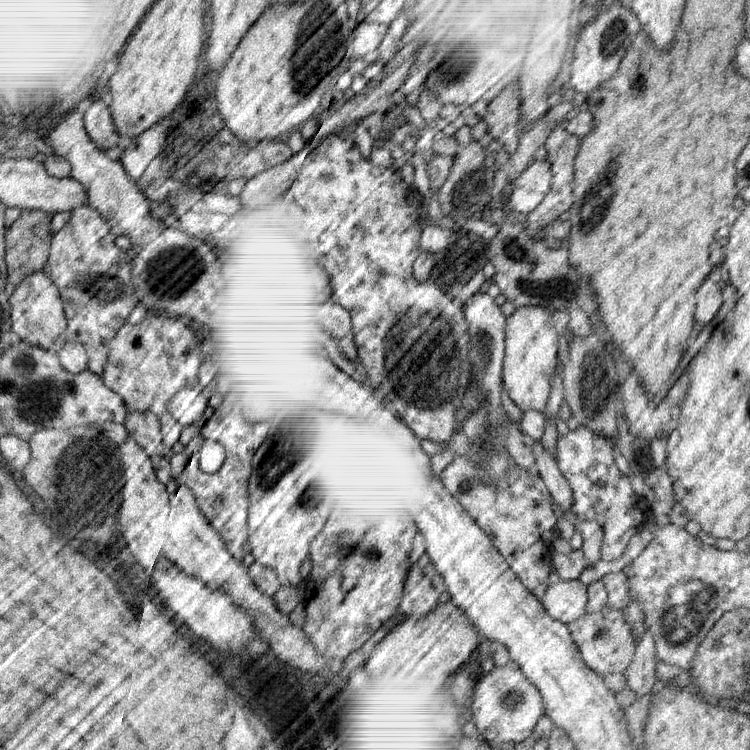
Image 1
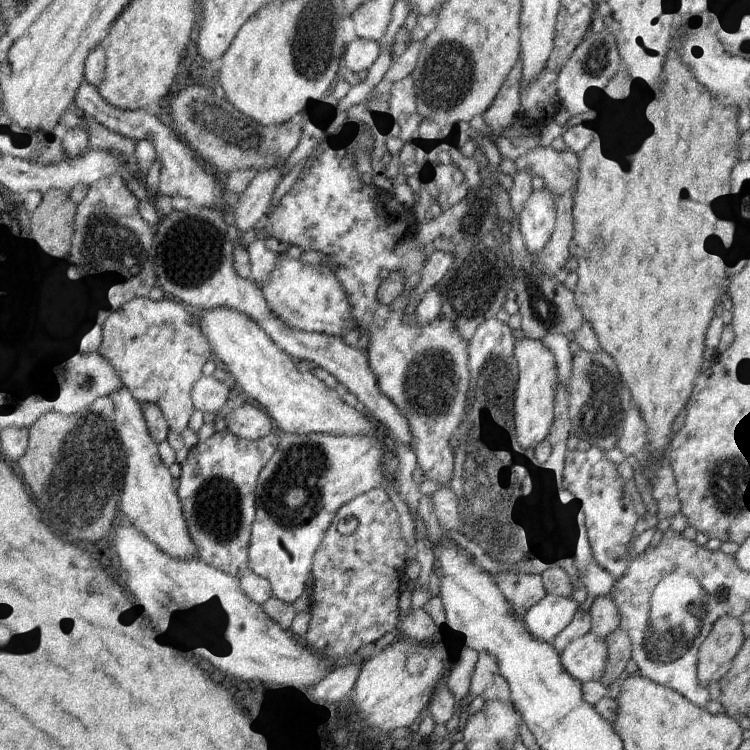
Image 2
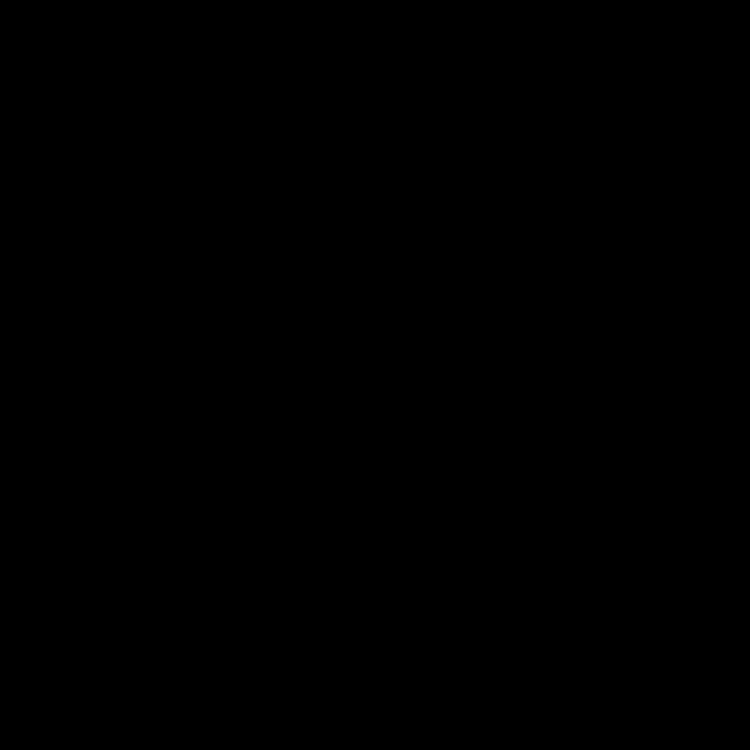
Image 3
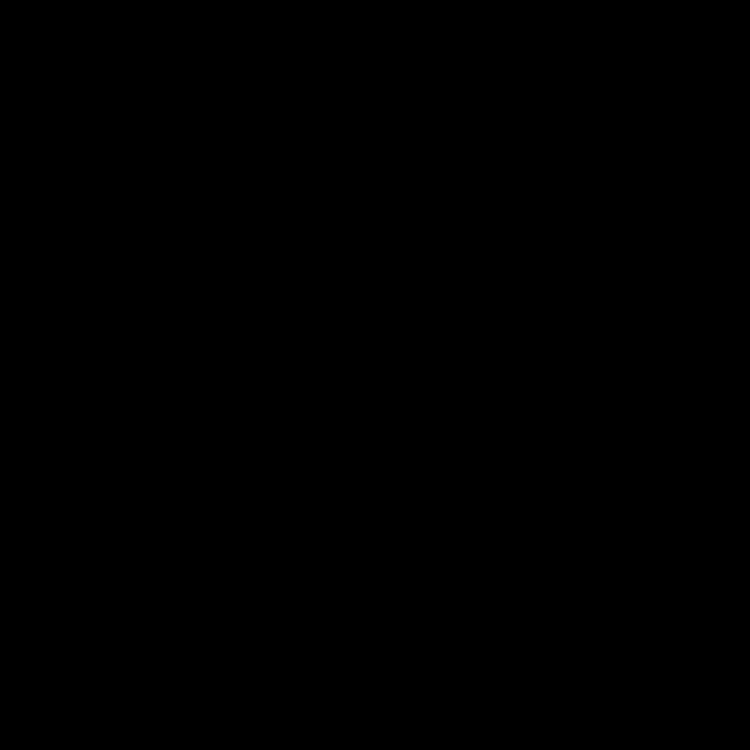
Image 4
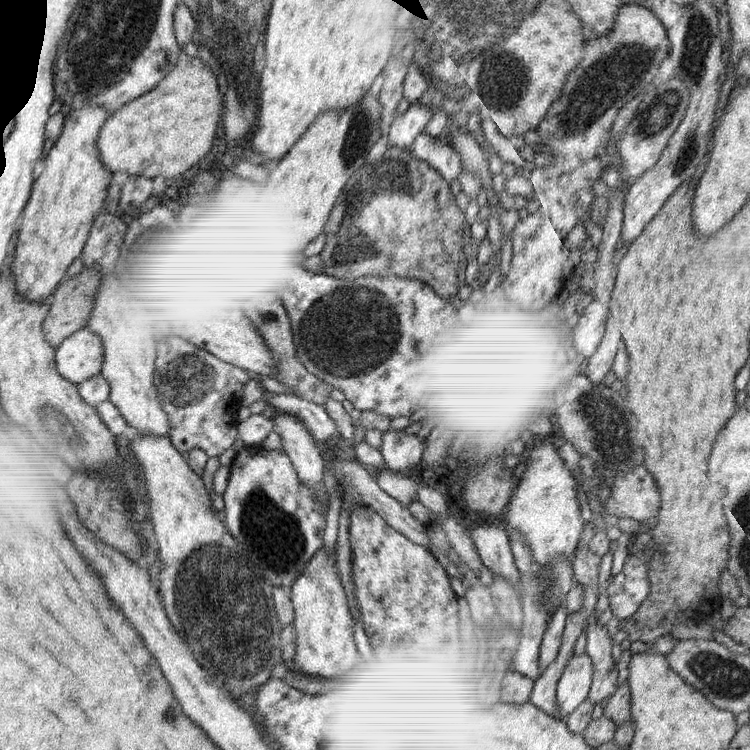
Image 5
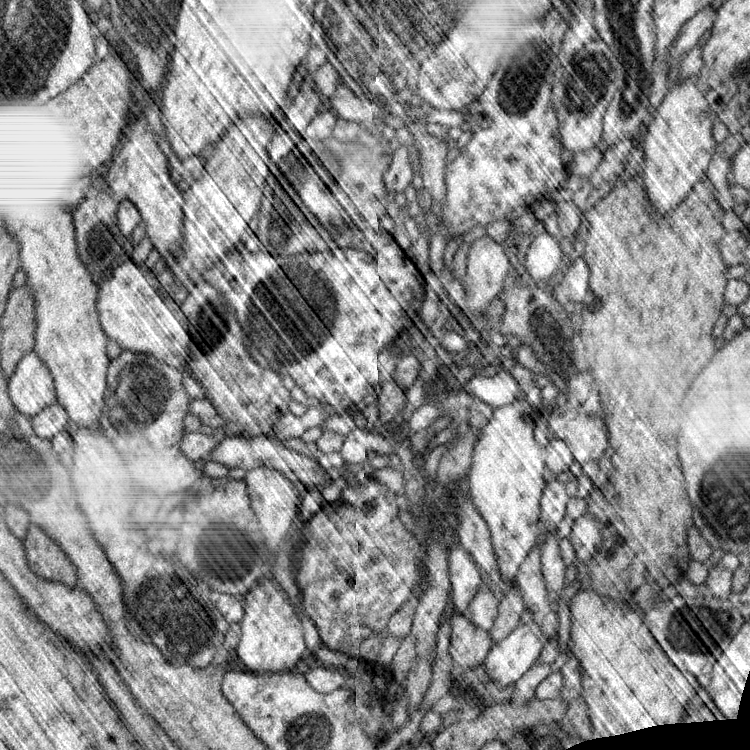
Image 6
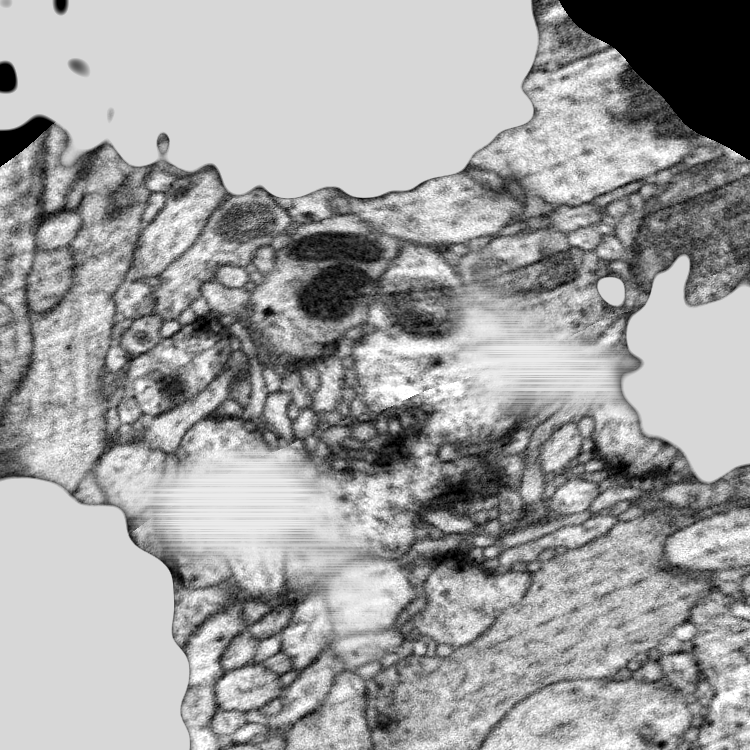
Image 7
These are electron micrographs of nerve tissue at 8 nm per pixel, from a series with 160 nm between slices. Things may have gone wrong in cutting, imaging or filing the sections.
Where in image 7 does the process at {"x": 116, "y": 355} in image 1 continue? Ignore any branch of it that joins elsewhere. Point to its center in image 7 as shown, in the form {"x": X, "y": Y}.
{"x": 247, "y": 221}

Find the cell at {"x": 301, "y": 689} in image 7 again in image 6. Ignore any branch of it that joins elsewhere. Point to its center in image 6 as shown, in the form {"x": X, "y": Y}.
{"x": 545, "y": 612}

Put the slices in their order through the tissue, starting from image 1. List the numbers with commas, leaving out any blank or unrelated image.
1, 2, 5, 6, 7

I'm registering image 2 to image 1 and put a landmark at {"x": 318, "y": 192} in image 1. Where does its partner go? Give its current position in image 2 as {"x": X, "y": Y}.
{"x": 315, "y": 207}

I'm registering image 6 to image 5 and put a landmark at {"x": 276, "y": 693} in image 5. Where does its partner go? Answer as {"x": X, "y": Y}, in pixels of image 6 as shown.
{"x": 231, "y": 681}

